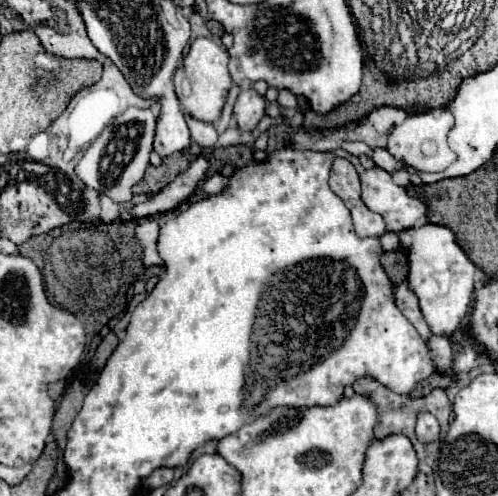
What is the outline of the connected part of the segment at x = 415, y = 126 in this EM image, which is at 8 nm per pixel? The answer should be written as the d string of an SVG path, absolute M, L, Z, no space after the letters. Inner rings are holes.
M429 109L423 113L411 113L401 125L397 125L389 133L387 149L397 161L403 161L415 171L427 171L427 173L445 171L455 161L453 151L449 151L447 147L449 127L453 127L453 115L449 115L449 111L445 109Z

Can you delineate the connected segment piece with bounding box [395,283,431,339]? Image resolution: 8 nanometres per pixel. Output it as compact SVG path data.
M401 283L397 289L395 289L395 303L399 307L399 311L411 321L411 325L419 331L419 335L423 339L429 339L431 335L431 329L429 325L425 323L423 315L421 315L421 309L419 309L419 299L413 295L413 291L409 291L407 283Z

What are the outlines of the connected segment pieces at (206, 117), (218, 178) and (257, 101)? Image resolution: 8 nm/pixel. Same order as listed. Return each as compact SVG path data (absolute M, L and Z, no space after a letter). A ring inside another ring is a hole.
M201 37L201 39L195 39L191 43L189 55L185 57L183 69L181 69L183 83L181 83L181 87L175 89L181 107L183 107L183 111L189 117L199 119L199 121L205 121L205 123L219 121L221 109L223 109L225 99L227 99L227 93L229 93L229 87L233 85L231 75L229 75L229 69L227 69L227 63L229 63L227 49L221 47L219 43L215 43L213 39Z
M215 173L215 175L211 175L211 177L207 177L207 179L203 181L203 191L205 191L207 195L219 195L219 193L227 187L227 183L229 183L229 177Z
M251 87L241 89L235 107L233 107L233 115L237 119L237 127L239 131L251 131L259 125L261 117L265 115L265 99Z

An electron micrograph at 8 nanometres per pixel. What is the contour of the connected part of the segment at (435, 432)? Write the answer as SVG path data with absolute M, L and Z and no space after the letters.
M419 413L417 415L417 439L423 443L431 443L439 437L439 423L431 413Z

